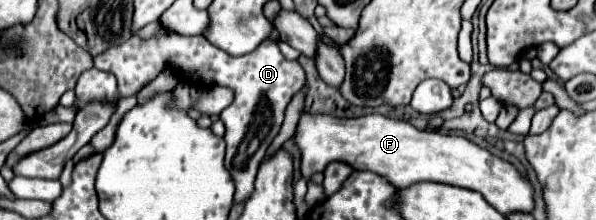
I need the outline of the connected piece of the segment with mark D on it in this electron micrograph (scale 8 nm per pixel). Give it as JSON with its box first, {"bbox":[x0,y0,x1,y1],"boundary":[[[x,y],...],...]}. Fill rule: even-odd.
{"bbox":[93,27,305,203],"boundary":[[[161,27],[157,37],[149,41],[139,41],[139,37],[133,35],[127,43],[109,47],[101,55],[93,57],[93,67],[113,73],[119,83],[119,95],[129,97],[137,93],[147,81],[155,79],[169,65],[169,61],[181,73],[185,73],[187,69],[197,71],[195,81],[203,85],[223,85],[235,91],[235,101],[225,111],[221,111],[221,119],[227,127],[225,167],[235,181],[235,203],[245,203],[253,193],[257,169],[265,159],[271,141],[277,137],[281,129],[285,107],[289,105],[293,95],[299,93],[305,85],[305,73],[299,61],[285,59],[283,53],[279,51],[279,45],[271,39],[265,39],[255,51],[247,55],[233,57],[211,45],[201,35],[179,37],[173,31]],[[203,71],[213,71],[213,73],[203,73]]]}

